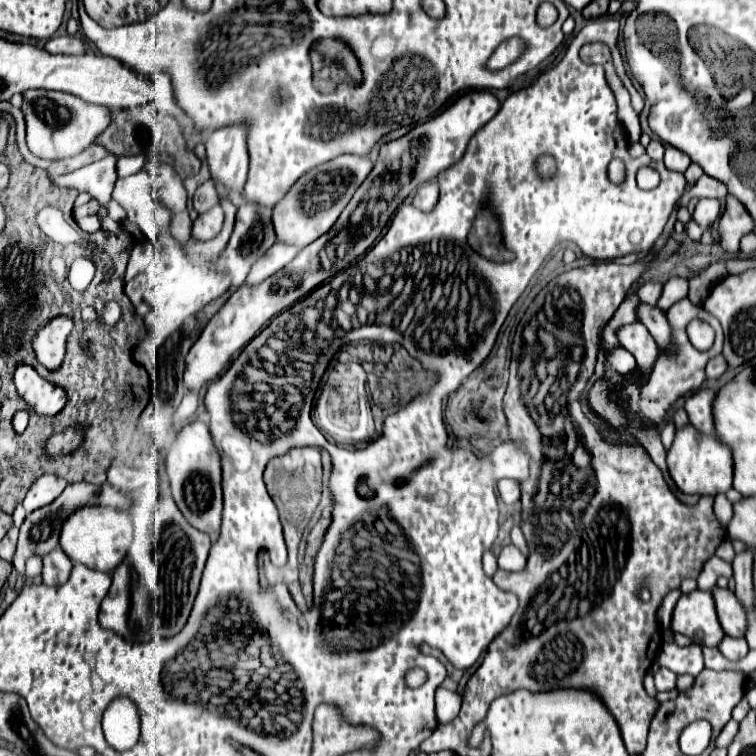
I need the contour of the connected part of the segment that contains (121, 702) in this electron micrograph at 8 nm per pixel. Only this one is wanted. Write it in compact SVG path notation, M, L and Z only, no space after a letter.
M118 696L104 712L102 720L104 736L108 744L116 750L130 750L138 742L140 734L140 716L132 700Z

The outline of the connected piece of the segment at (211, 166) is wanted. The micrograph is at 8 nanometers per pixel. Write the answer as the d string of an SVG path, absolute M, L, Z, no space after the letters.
M238 124L212 132L206 138L206 164L214 182L240 192L248 174L246 128Z

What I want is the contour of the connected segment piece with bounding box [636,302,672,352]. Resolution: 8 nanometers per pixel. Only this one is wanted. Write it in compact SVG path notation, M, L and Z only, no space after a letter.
M640 302L636 308L636 318L638 318L638 322L642 322L648 328L648 332L652 334L652 338L656 340L660 350L672 352L670 326L668 326L666 314L658 306L650 306L650 304Z

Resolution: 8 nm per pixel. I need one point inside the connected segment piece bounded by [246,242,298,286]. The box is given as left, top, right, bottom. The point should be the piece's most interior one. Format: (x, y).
(279, 255)

